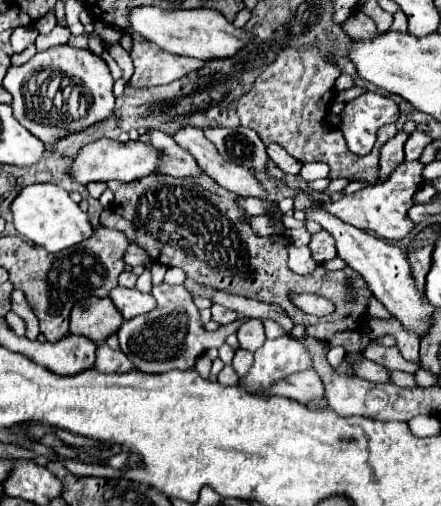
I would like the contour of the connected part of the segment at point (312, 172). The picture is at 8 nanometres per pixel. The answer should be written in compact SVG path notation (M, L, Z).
M304 163L302 171L300 171L300 177L304 181L314 181L314 179L320 179L326 175L328 175L328 165L324 165L324 163Z

